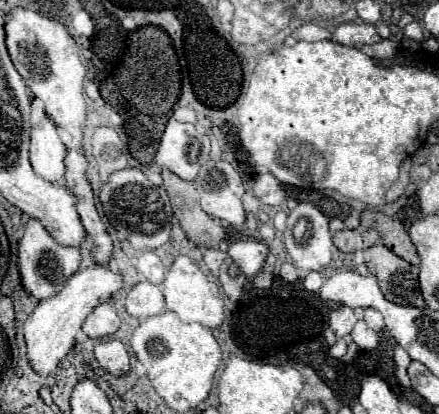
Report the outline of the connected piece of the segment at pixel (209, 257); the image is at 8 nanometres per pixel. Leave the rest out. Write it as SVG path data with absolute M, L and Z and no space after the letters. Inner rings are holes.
M215 248L205 250L205 254L203 254L203 260L205 260L207 268L209 268L213 274L219 272L219 266L221 266L221 262L223 262L225 258L227 258L227 254L225 254L223 250L215 250Z

